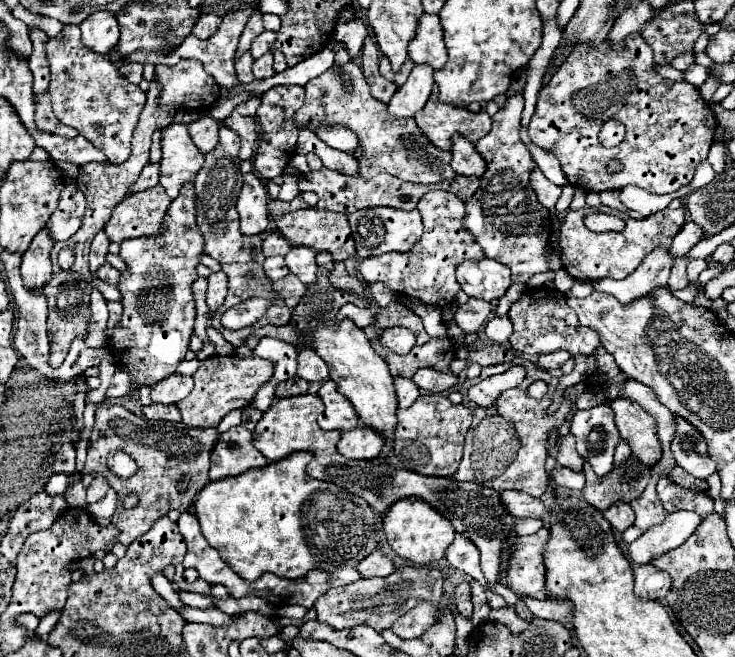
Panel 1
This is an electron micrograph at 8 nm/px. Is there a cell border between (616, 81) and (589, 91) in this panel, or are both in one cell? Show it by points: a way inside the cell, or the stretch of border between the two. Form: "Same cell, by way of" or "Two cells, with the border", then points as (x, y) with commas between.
Same cell, by way of (603, 86)

